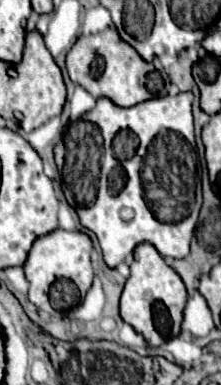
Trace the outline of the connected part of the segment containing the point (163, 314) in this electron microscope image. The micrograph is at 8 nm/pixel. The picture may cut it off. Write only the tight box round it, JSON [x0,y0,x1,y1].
[121,243,187,347]

